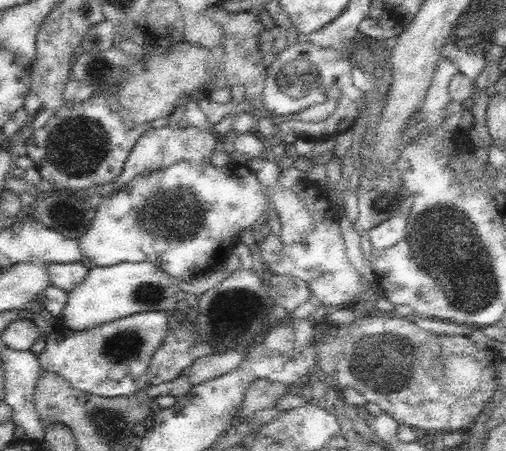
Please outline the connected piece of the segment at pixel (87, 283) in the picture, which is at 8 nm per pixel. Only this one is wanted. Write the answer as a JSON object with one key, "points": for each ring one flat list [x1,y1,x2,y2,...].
{"points":[[148,261,95,266,88,270,75,289,69,291,60,319,69,329,84,331,142,312,157,311,171,315,178,310,171,309,177,303,177,283,176,277,169,276]]}

